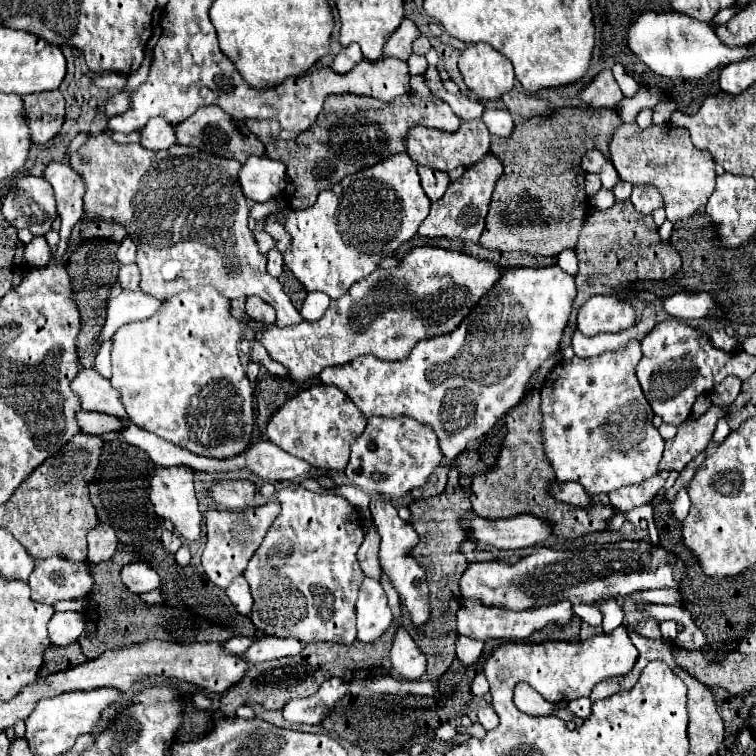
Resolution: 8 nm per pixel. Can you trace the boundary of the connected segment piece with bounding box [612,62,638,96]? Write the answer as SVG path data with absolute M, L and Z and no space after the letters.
M620 62L614 64L612 70L614 70L614 78L616 78L620 90L624 92L624 96L634 96L636 90L638 90L638 82L636 82L632 76L626 74L626 70L624 70L624 66L622 66Z

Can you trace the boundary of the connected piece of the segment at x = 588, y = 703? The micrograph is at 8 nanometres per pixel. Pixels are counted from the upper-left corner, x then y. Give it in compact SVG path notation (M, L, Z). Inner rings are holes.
M576 698L576 700L568 702L568 708L576 716L580 716L582 720L586 720L586 716L590 716L590 712L592 712L592 700L590 698Z

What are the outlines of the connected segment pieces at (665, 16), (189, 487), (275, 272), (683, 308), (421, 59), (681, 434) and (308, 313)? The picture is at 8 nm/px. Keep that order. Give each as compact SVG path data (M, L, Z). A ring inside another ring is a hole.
M644 12L628 30L628 48L656 74L672 80L704 78L720 64L750 58L746 48L728 48L714 34L712 26L678 12Z
M150 464L150 502L154 506L154 512L162 518L172 520L174 532L184 542L198 542L202 534L202 512L198 506L196 490L192 484L192 470L188 466L170 466L170 468L158 468L156 464Z
M272 248L266 258L268 258L268 272L270 272L274 278L278 278L278 276L282 274L282 268L284 268L282 254L280 254L276 248Z
M680 290L662 302L662 308L668 316L676 320L694 320L706 316L724 316L712 296L706 292L686 292Z
M412 53L408 58L407 64L409 66L409 72L412 76L423 74L428 67L426 58L424 56L418 56L414 53Z
M710 406L710 410L700 420L686 420L678 426L678 434L666 442L664 456L660 460L660 472L664 470L676 470L682 472L682 468L696 458L712 440L712 432L716 428L718 418L722 418L726 412Z
M310 292L306 296L306 300L304 300L304 304L302 304L300 314L302 314L304 320L314 322L314 320L318 320L326 312L328 304L330 304L330 298L326 294L322 294L322 292Z

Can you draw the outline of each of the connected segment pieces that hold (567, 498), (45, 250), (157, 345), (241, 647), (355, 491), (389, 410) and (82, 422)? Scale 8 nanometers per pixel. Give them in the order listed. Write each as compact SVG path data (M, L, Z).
M554 482L550 486L550 494L556 500L562 500L562 502L572 504L572 506L580 506L580 508L590 508L590 504L592 504L592 498L582 488L582 484L572 484L572 482L560 484L560 482Z
M38 236L33 238L32 242L25 245L24 259L26 264L32 268L45 266L52 258L52 250L50 250L47 241Z
M210 286L176 294L170 300L162 302L160 310L154 316L118 328L118 332L112 336L112 378L110 378L110 382L120 392L120 400L124 404L124 408L126 408L126 414L130 416L130 420L134 424L138 424L140 428L144 428L148 432L154 432L156 436L160 436L160 438L176 444L176 446L184 444L186 450L190 450L190 452L194 452L198 456L208 456L208 458L232 458L232 456L238 456L248 446L252 426L254 426L254 422L252 422L252 384L246 378L244 366L242 366L240 356L238 356L238 342L242 338L242 328L244 328L244 324L240 320L232 318L232 314L230 314L228 298L220 296Z
M234 636L234 638L226 640L226 642L222 644L222 648L226 648L226 652L230 652L230 654L242 654L250 644L252 644L252 638Z
M336 486L332 494L336 494L336 496L340 496L340 498L344 498L344 500L348 500L348 502L350 502L352 506L356 506L356 508L368 510L370 496L368 496L366 492L362 492L360 488L356 488L356 486Z
M558 264L544 268L510 268L454 332L422 340L404 360L386 362L374 356L358 356L350 364L330 366L320 372L320 380L326 386L338 386L368 420L374 416L410 416L430 426L438 436L444 458L454 460L472 440L482 438L520 402L532 372L558 350L574 296L574 278Z
M78 410L76 420L78 420L78 426L82 428L82 432L88 432L88 434L112 432L112 430L120 430L120 426L122 426L122 422L114 416L106 416L100 412L86 412L86 410Z

